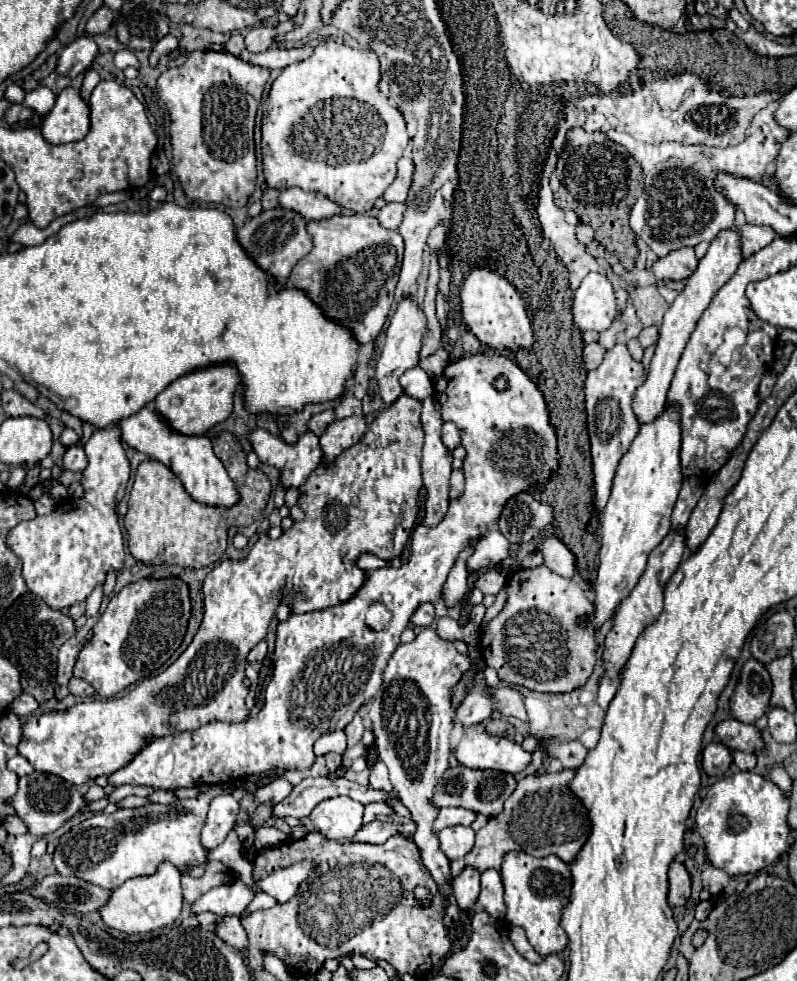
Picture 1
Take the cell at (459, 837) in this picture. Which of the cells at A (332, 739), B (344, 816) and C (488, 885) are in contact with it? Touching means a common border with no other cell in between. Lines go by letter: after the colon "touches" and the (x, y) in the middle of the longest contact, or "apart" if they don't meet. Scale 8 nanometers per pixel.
A: apart
B: apart
C: apart

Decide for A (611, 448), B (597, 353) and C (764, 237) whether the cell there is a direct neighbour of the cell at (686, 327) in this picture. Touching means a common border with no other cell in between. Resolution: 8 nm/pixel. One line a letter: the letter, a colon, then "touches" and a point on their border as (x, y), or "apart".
A: touches (633, 399)
B: apart
C: touches (740, 241)

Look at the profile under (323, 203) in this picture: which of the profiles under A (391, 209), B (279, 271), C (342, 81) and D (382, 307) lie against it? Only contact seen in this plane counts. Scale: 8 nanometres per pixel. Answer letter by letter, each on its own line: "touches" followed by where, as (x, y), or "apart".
A: apart
B: touches (295, 212)
C: touches (316, 191)
D: touches (325, 217)

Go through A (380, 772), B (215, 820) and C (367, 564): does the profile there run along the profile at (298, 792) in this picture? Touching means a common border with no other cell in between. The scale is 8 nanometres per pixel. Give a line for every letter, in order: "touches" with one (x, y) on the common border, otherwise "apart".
A: touches (379, 789)
B: apart
C: apart

